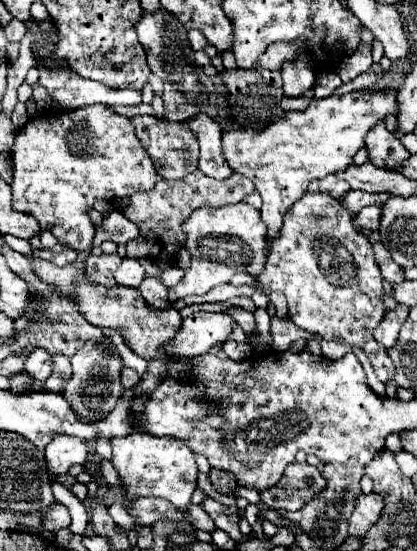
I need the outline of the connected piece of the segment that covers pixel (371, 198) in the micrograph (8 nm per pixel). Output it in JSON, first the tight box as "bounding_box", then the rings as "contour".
{"bounding_box":[337,190,387,216],"contour":[[[349,190],[341,200],[337,200],[349,216],[359,214],[369,204],[381,204],[387,200],[387,192],[363,192],[363,190]]]}

